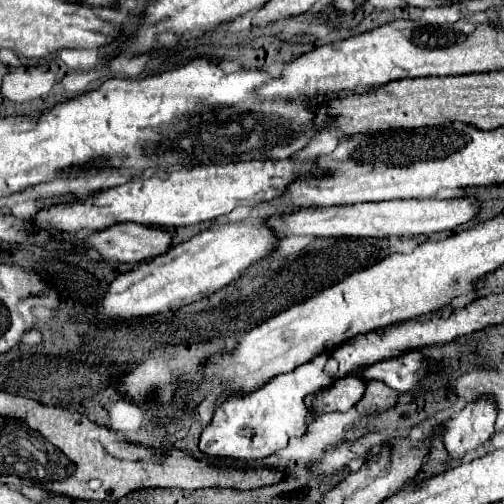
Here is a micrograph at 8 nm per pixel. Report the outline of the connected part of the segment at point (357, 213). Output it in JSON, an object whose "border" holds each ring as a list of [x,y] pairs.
{"border":[[[474,197],[460,199],[410,199],[384,203],[358,203],[328,209],[302,209],[292,215],[272,217],[270,225],[280,237],[288,235],[318,235],[318,237],[412,237],[436,231],[454,231],[468,223],[478,213]]]}

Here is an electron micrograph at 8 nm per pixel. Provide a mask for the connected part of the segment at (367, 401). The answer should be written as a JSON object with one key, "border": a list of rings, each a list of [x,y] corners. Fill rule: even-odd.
{"border":[[[368,381],[366,383],[366,393],[364,397],[358,401],[356,411],[360,415],[374,415],[374,413],[384,413],[390,407],[394,407],[398,403],[400,393],[392,391],[390,387],[386,387],[384,383],[378,381]]]}

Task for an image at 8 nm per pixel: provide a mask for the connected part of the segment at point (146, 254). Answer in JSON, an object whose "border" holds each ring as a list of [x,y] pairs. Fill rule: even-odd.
{"border":[[[118,223],[92,235],[88,245],[96,249],[106,261],[116,259],[122,263],[140,263],[160,257],[172,249],[172,235],[156,227]]]}

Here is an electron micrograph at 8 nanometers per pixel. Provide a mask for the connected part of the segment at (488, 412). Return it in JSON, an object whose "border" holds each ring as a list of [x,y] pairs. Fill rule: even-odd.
{"border":[[[482,399],[468,403],[462,411],[452,415],[442,437],[448,461],[462,461],[466,453],[476,451],[490,441],[496,431],[496,413],[496,403],[492,399]]]}

